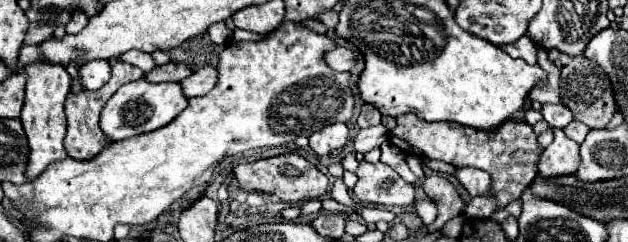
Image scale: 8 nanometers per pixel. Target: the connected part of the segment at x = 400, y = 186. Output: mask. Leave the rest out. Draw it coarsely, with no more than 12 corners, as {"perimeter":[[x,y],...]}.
{"perimeter":[[362,160],[352,194],[360,202],[412,206],[412,184],[382,162]]}

